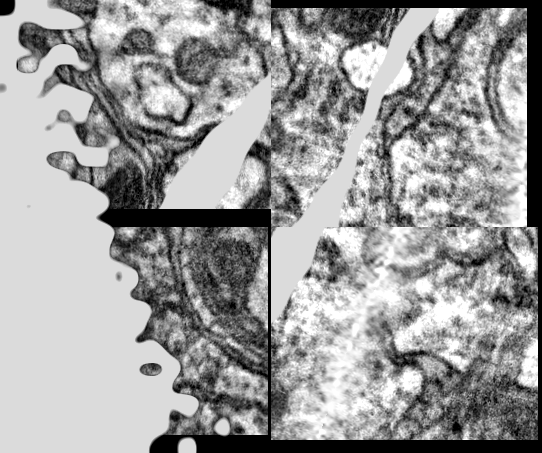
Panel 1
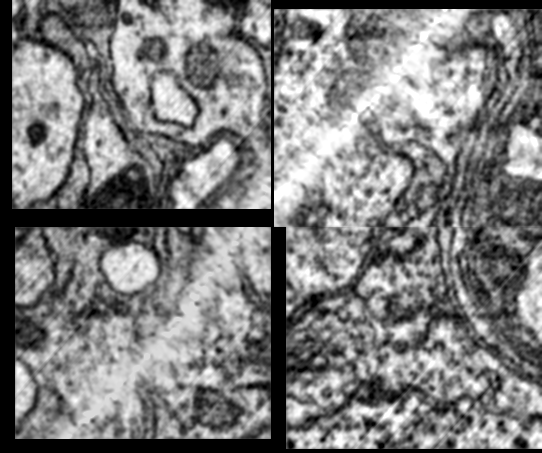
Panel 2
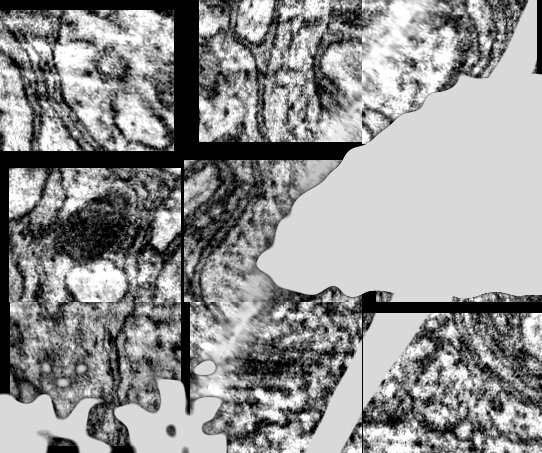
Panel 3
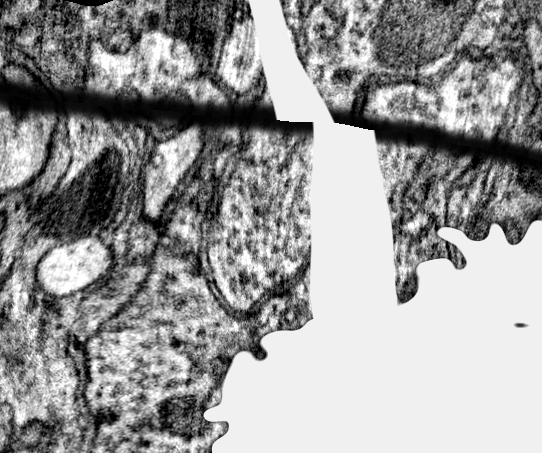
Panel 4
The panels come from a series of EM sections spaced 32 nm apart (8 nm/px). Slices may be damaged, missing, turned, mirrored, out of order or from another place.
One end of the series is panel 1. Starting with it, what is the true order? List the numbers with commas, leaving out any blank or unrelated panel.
1, 2, 3, 4

